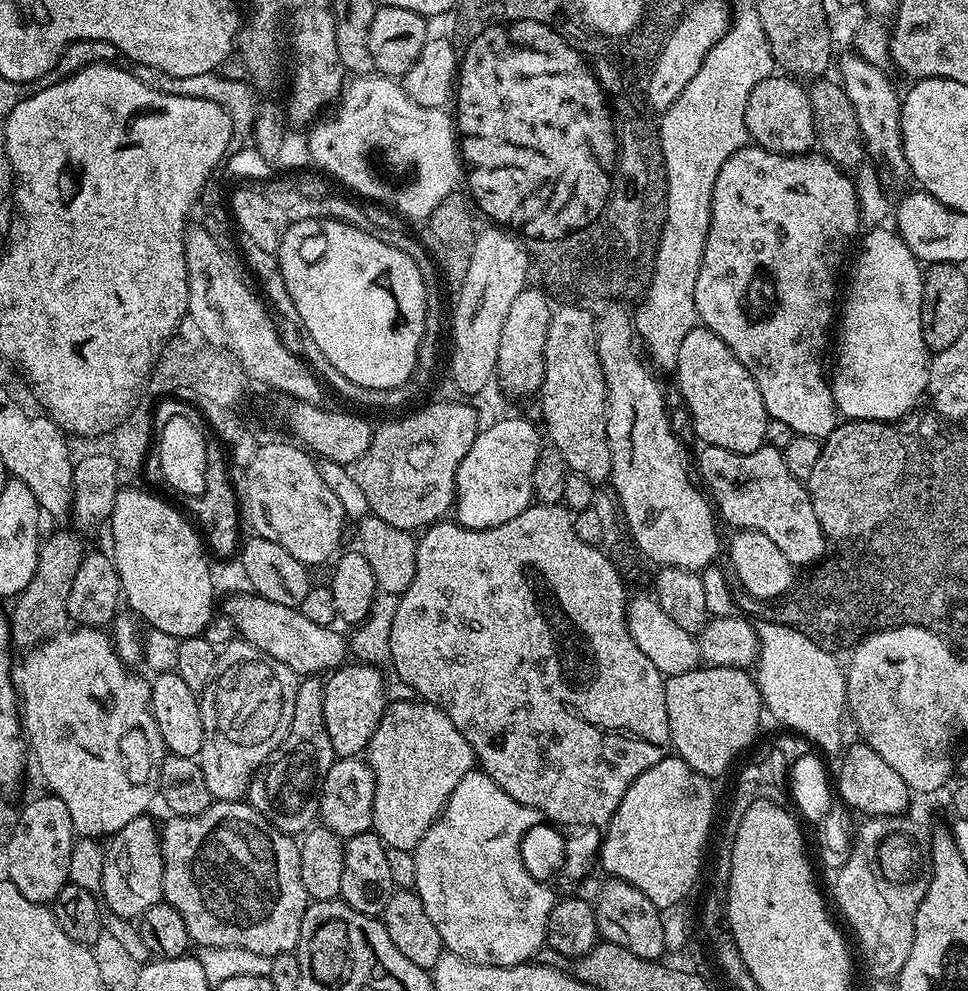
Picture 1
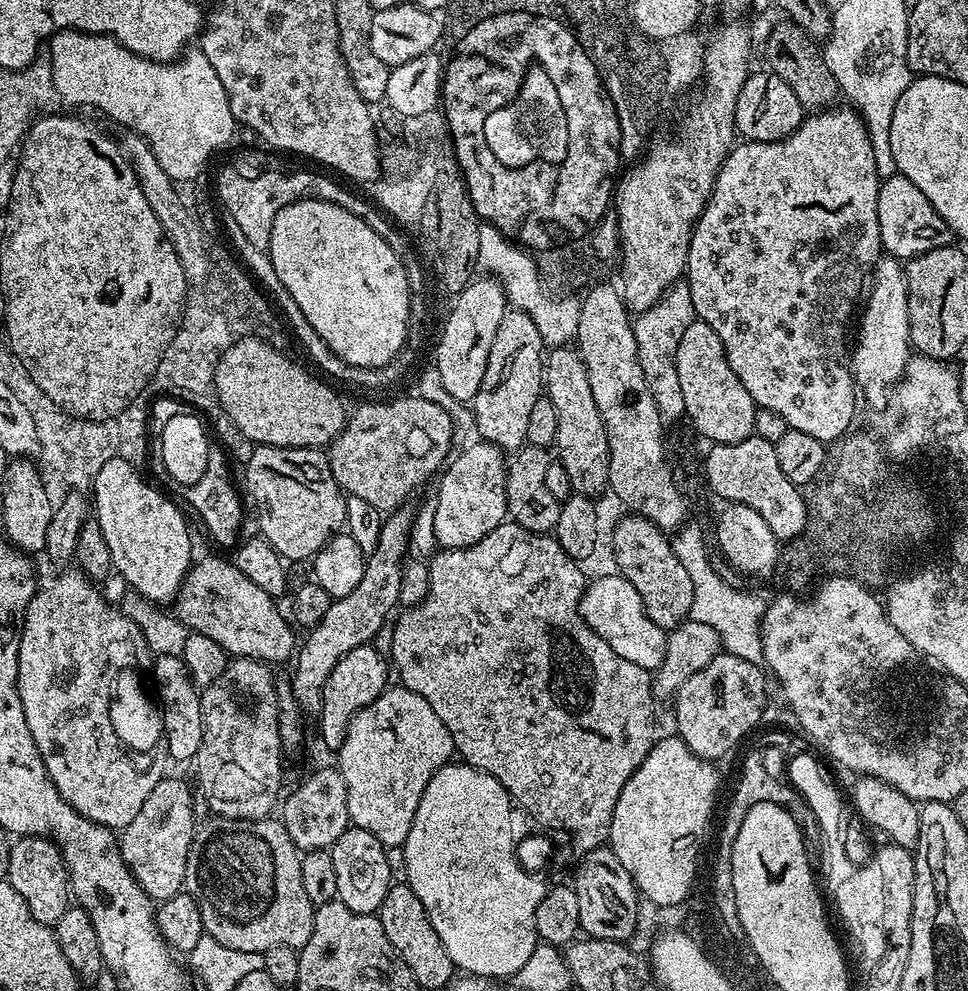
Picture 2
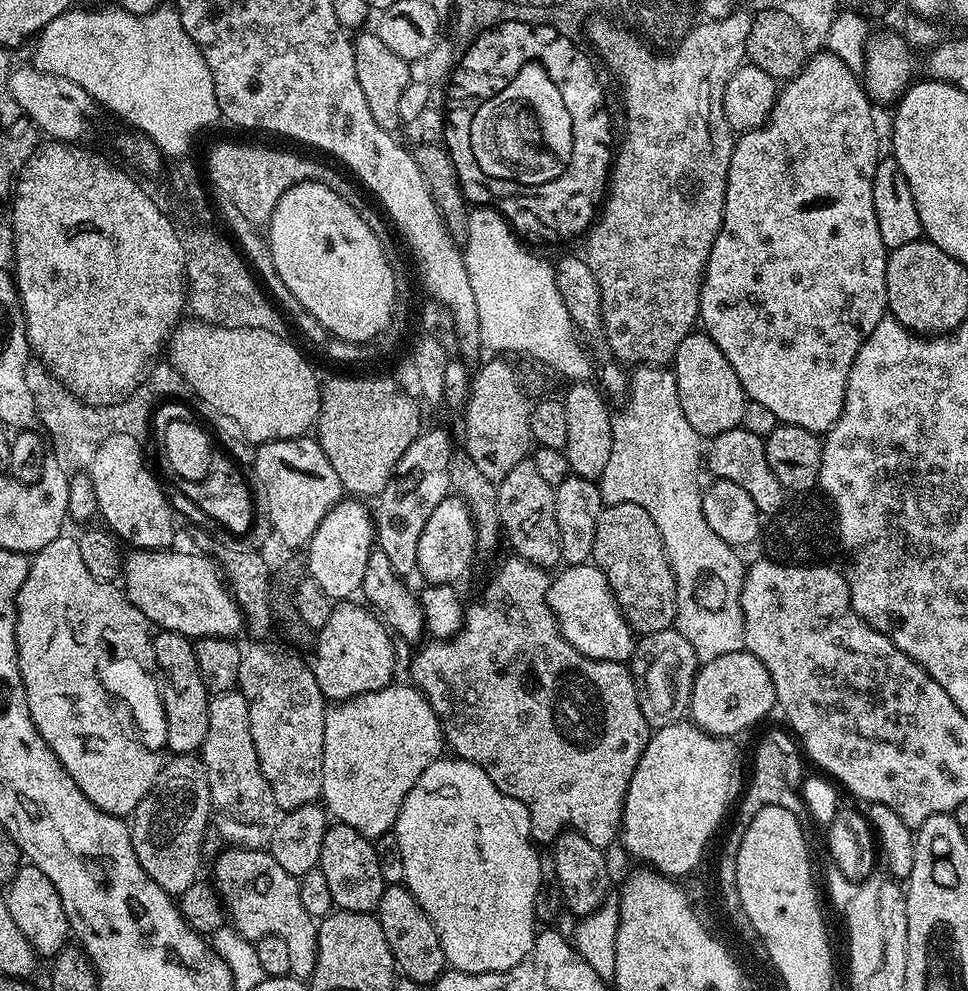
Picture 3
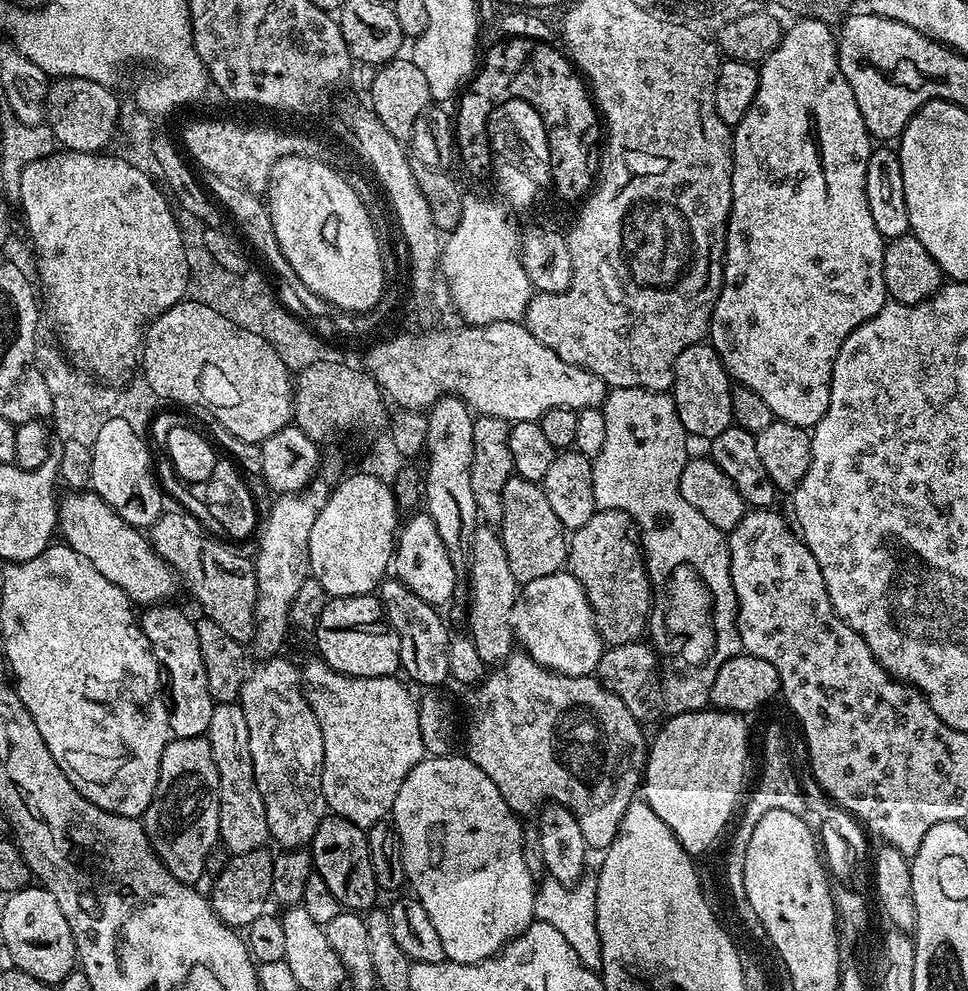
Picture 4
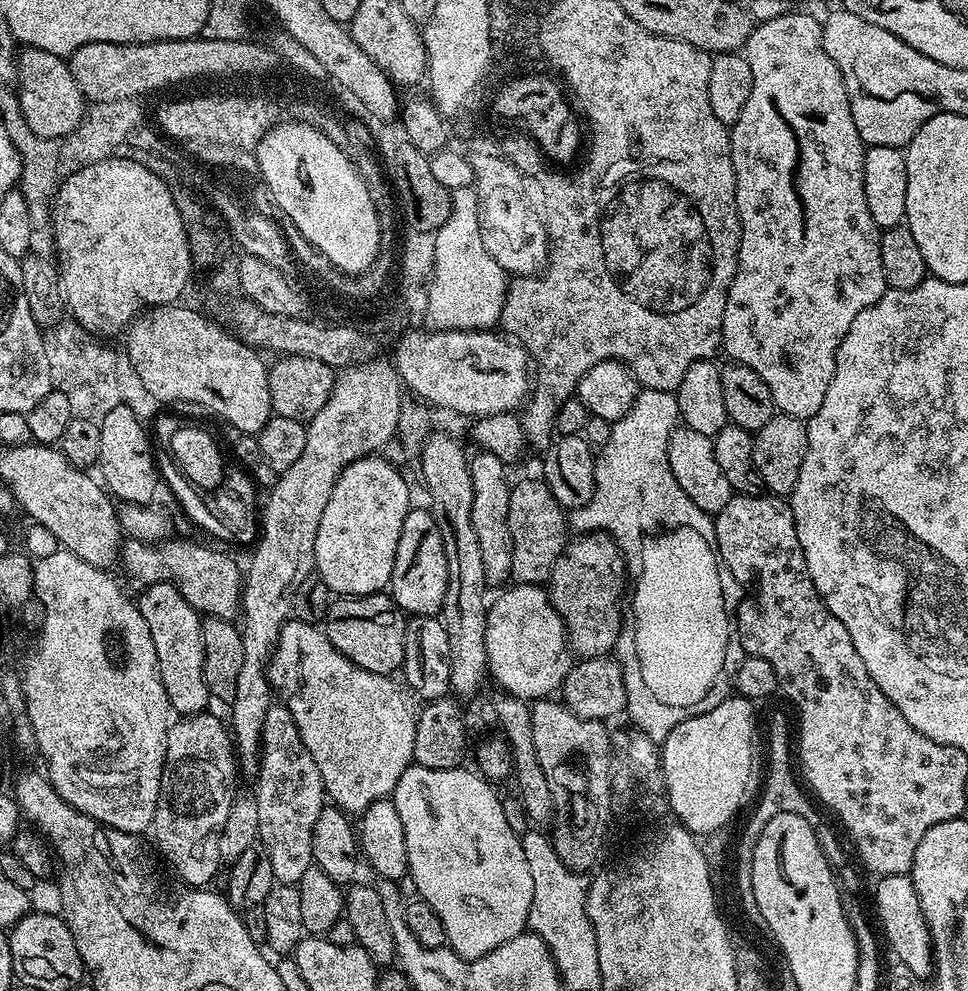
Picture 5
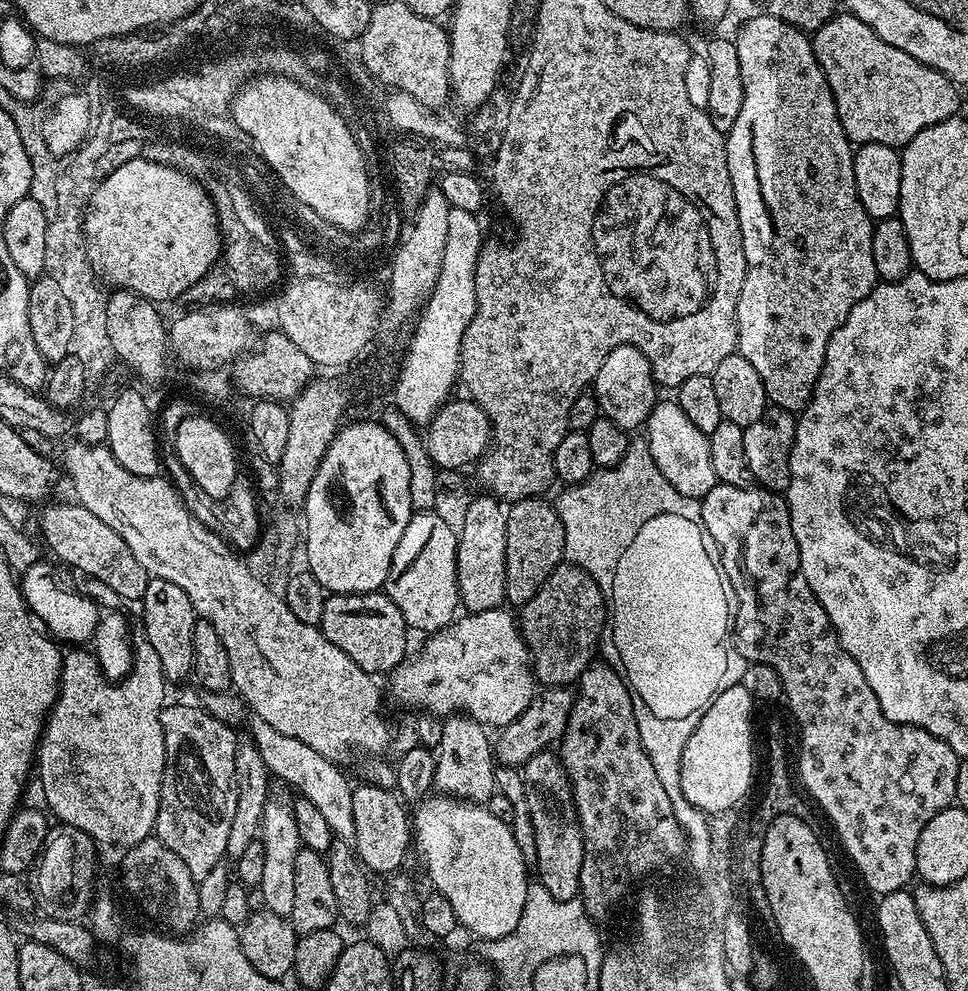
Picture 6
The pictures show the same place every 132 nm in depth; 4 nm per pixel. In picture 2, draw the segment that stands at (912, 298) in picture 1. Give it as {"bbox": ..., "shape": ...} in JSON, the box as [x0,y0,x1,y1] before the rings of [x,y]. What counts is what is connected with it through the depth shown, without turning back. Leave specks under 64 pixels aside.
{"bbox":[850,255,910,400],"shape":[[[881,255],[875,270],[870,277],[870,287],[866,292],[868,305],[864,308],[864,317],[860,320],[860,337],[850,352],[850,367],[852,378],[856,381],[856,387],[868,400],[885,399],[886,393],[900,381],[904,374],[904,367],[910,359],[910,318],[907,316],[907,280],[905,278],[905,265],[895,256]]]}

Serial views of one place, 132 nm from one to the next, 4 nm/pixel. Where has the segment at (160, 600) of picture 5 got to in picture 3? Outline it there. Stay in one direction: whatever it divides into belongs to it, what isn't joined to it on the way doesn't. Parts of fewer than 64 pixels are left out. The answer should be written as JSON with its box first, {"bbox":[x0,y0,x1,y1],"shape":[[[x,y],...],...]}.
{"bbox":[151,631,210,754],"shape":[[[157,631],[151,637],[151,659],[160,667],[162,677],[162,693],[168,731],[167,751],[172,754],[196,754],[204,747],[206,730],[210,726],[208,702],[210,693],[202,682],[202,674],[198,674],[198,658],[196,645],[191,639],[177,632]]]}

